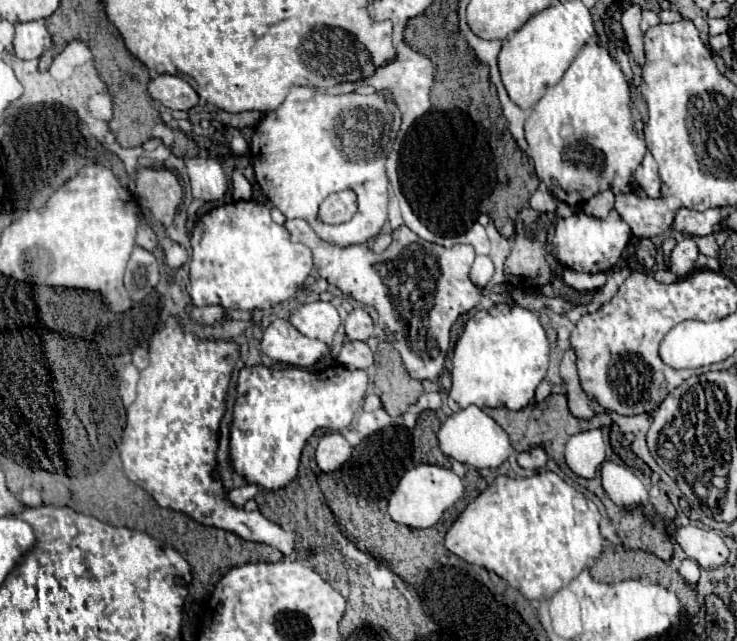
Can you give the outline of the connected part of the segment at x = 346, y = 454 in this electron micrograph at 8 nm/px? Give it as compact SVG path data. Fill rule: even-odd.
M330 432L320 438L316 448L316 462L322 472L338 470L352 454L352 446L338 432Z

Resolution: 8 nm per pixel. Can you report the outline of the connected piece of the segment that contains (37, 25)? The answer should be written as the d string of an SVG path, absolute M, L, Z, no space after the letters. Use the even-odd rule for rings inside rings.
M44 20L16 24L14 50L16 50L18 58L22 58L22 60L40 58L50 46L52 46L52 38L48 34Z

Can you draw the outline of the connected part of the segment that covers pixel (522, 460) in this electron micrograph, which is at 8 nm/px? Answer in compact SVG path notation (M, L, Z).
M534 448L528 452L520 452L518 454L518 464L522 468L530 468L530 470L542 470L548 462L548 456L544 452L544 448Z

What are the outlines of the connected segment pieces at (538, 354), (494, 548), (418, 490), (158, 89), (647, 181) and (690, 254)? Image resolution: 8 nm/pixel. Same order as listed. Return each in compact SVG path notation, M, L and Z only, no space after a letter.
M494 304L488 310L480 310L466 322L462 336L456 342L448 406L452 412L464 410L468 404L478 408L526 408L534 402L536 388L548 372L548 354L546 330L536 312L516 304Z
M540 472L530 478L498 476L450 526L444 546L462 560L484 566L518 588L537 614L543 600L568 586L600 556L604 540L598 522L598 506L554 472Z
M418 464L404 472L396 490L388 500L388 514L394 522L410 526L410 528L432 528L442 514L452 508L464 494L462 480L448 468L434 464Z
M158 74L152 78L148 92L154 100L168 106L170 110L190 110L198 104L198 94L194 88L174 74Z
M646 150L640 168L636 168L636 172L632 174L632 182L634 182L634 186L640 186L650 198L658 198L660 196L658 168L656 168L656 160L652 158L650 150Z
M684 238L676 244L676 248L672 250L670 262L672 262L672 272L676 276L686 276L694 270L694 262L698 258L698 248L694 244L694 240Z

